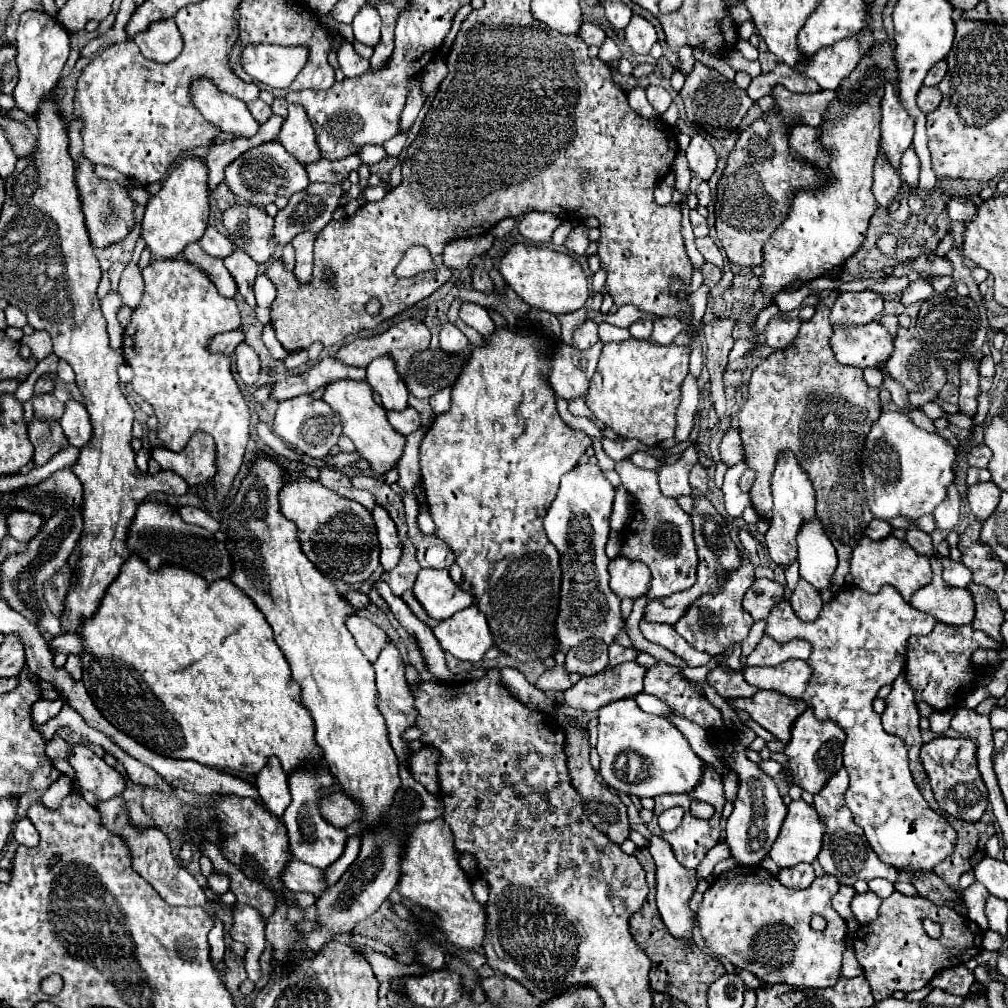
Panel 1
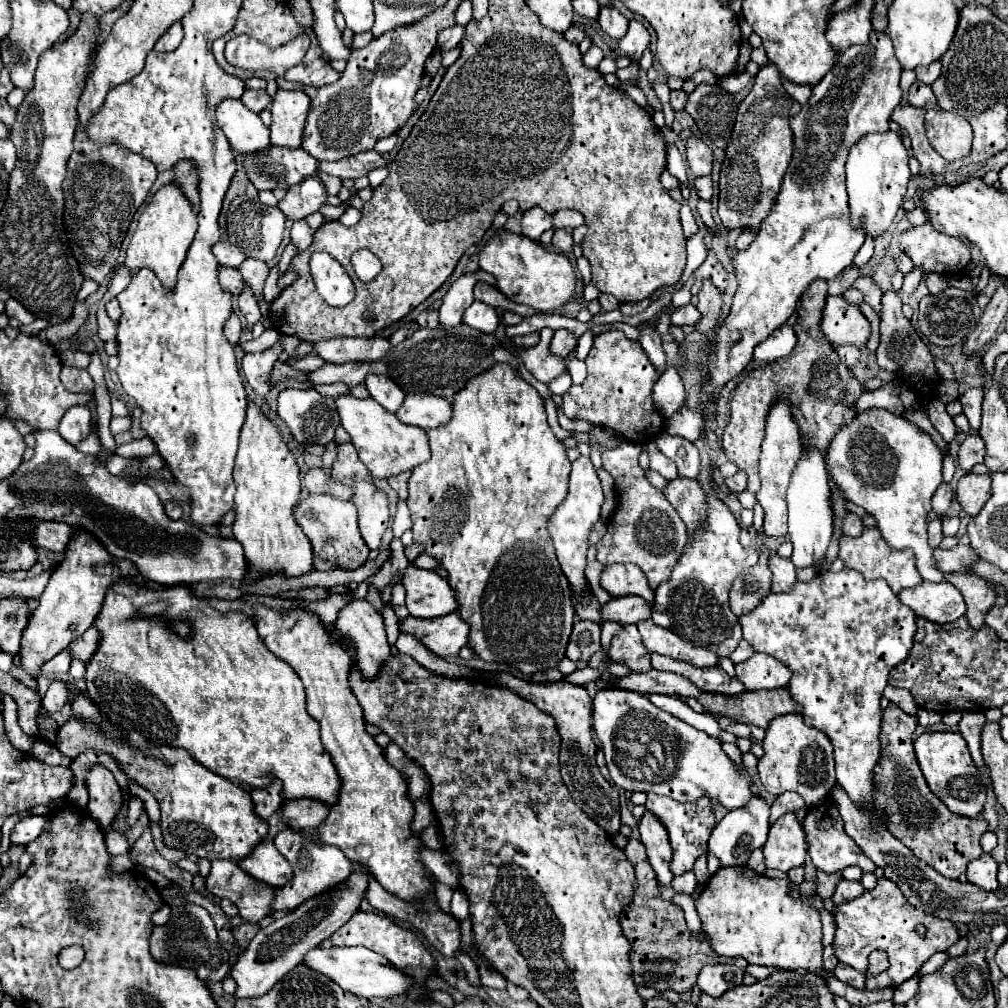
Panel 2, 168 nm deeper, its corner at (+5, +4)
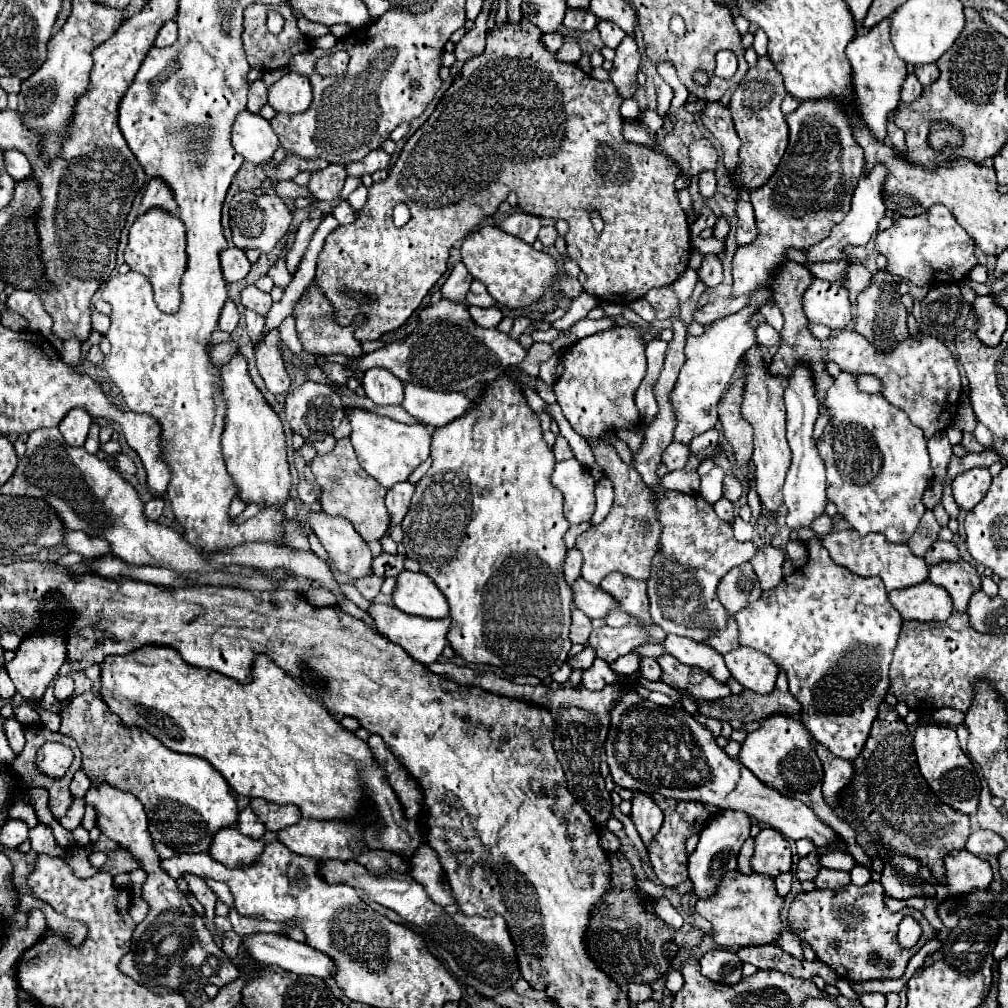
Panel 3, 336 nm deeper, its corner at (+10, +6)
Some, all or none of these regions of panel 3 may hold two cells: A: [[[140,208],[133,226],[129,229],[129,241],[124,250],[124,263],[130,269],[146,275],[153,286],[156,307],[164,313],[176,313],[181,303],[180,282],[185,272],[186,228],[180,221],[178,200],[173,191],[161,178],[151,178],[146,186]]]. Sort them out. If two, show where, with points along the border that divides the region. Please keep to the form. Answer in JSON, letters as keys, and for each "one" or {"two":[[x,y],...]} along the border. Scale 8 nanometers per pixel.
{"A":{"two":[[139,214],[145,213],[153,206],[160,206],[177,216]]}}

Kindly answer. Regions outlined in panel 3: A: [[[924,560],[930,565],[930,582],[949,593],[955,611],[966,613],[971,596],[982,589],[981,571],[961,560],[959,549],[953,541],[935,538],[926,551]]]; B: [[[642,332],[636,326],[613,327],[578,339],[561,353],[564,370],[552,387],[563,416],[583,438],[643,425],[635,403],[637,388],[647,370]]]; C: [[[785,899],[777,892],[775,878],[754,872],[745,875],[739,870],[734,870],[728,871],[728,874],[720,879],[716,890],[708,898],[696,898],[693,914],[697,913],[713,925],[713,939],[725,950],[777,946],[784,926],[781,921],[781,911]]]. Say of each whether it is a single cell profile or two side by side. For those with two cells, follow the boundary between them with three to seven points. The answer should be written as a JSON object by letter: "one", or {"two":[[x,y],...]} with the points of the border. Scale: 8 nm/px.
{"A":{"two":[[960,560],[944,561],[930,566]]},"B":"one","C":"one"}

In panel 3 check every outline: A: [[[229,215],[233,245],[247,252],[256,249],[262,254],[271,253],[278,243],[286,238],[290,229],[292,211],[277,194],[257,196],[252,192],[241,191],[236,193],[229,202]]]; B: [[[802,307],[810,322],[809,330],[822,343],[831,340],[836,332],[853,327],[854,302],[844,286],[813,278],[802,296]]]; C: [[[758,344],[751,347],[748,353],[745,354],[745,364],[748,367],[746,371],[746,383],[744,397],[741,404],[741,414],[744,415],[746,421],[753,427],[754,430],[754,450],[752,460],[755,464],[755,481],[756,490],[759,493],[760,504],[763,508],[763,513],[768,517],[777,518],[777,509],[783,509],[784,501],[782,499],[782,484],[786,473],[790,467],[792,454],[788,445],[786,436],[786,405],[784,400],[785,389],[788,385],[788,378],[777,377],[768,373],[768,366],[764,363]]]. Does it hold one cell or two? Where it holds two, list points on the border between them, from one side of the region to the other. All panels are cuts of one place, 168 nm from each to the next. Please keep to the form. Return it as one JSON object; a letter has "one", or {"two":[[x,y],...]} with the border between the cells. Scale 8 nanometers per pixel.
{"A":"one","B":{"two":[[810,324],[823,324],[834,333]]},"C":"one"}

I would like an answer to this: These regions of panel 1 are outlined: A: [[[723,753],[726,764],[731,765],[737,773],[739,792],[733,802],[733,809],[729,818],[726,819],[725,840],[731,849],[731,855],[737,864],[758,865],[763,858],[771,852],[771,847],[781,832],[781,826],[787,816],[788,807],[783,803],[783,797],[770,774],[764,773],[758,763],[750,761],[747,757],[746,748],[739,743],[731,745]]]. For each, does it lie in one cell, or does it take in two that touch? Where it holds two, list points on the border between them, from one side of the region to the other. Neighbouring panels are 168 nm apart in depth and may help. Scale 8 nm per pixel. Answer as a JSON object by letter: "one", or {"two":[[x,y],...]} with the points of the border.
{"A":"one"}

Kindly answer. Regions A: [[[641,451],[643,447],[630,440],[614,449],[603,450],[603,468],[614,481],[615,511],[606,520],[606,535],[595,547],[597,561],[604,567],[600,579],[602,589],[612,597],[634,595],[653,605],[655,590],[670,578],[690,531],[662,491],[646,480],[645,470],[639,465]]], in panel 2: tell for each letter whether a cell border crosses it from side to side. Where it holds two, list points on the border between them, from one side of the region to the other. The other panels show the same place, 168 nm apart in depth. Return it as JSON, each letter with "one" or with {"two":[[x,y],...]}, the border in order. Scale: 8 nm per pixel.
{"A":{"two":[[604,568],[614,563],[633,563],[643,573],[647,584],[654,590]]}}

